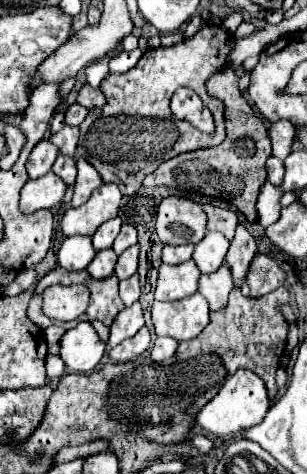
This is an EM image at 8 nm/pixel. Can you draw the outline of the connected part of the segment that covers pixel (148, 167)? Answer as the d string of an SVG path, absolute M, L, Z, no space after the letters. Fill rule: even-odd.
M204 24L192 38L186 38L186 40L178 42L176 46L148 50L146 54L142 54L142 58L138 60L138 64L132 70L128 70L124 74L108 74L100 86L100 90L106 96L106 104L102 108L90 110L88 116L84 118L84 122L80 124L80 140L76 146L76 158L88 160L98 170L102 180L116 182L120 186L122 194L134 196L138 192L138 188L142 186L144 174L150 174L162 162L166 162L182 152L212 148L212 146L220 144L226 136L224 134L224 102L218 98L212 98L206 92L206 82L214 74L218 74L222 68L228 66L228 62L230 62L228 56L232 52L232 48L234 48L234 36L228 34L226 28L216 26L216 24ZM180 86L192 88L200 96L200 100L206 104L206 108L212 112L214 124L216 124L214 134L204 134L190 122L182 122L182 120L174 118L174 114L170 110L170 98L172 98L174 90L178 90Z

